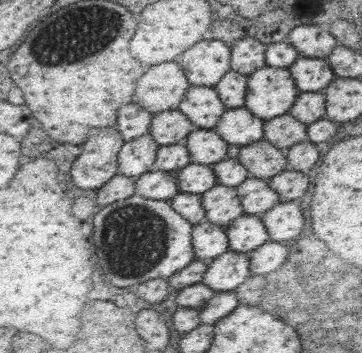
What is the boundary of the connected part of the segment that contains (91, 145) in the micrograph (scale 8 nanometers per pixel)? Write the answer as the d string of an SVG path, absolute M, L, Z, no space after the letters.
M95 128L83 146L83 154L73 162L71 178L81 190L95 190L117 174L117 154L123 138L113 128Z

